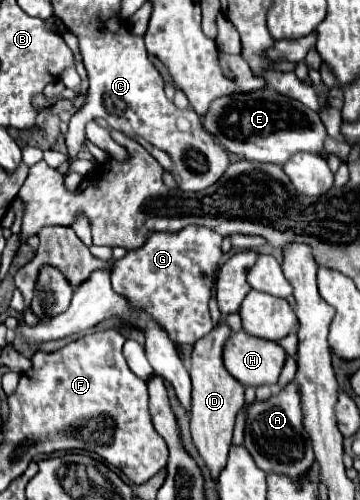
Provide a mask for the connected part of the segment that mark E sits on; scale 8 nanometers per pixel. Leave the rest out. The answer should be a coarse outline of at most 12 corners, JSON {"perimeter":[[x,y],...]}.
{"perimeter":[[266,88],[218,98],[204,128],[240,158],[320,156],[318,112]]}

